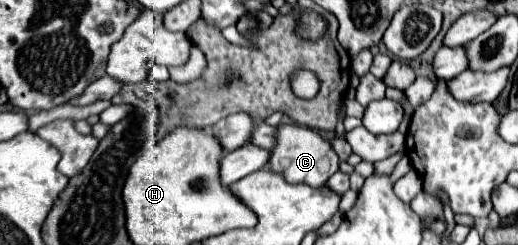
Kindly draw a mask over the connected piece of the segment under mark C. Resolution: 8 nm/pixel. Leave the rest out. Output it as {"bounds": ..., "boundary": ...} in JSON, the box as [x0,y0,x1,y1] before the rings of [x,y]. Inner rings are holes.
{"bounds":[269,125,339,187],"boundary":[[[277,125],[275,133],[275,147],[269,151],[269,167],[271,171],[285,175],[289,183],[307,183],[311,187],[323,187],[327,179],[337,171],[339,157],[317,131],[299,125]]]}

